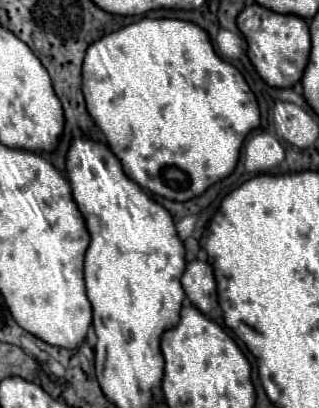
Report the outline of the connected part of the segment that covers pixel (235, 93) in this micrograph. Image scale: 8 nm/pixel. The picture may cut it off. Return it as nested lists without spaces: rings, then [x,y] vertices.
[[[142,18],[94,42],[82,64],[82,92],[88,114],[122,162],[124,174],[140,188],[174,202],[202,196],[212,182],[230,176],[244,138],[260,126],[256,98],[242,74],[214,52],[200,26],[184,20]]]

